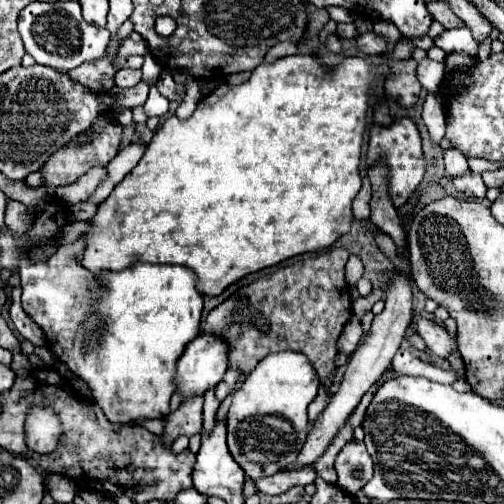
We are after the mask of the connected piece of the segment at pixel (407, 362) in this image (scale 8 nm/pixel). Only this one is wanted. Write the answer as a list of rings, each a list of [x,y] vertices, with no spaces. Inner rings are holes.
[[[401,348],[395,358],[393,358],[393,368],[395,372],[399,374],[415,374],[415,376],[425,376],[429,380],[435,380],[435,382],[443,382],[443,384],[453,384],[461,378],[465,378],[465,374],[457,374],[453,370],[441,370],[433,364],[427,364],[419,358],[415,358],[409,350]]]

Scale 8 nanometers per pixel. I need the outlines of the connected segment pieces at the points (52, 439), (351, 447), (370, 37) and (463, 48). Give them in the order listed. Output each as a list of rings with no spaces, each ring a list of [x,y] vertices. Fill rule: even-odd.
[[[48,405],[33,406],[25,422],[25,440],[27,446],[37,454],[49,454],[57,450],[61,442],[63,428],[58,418]]]
[[[355,440],[347,442],[335,458],[335,472],[339,476],[337,484],[343,486],[345,492],[355,494],[361,490],[373,476],[373,462],[365,444]]]
[[[367,32],[367,34],[361,34],[357,38],[357,46],[365,54],[385,54],[387,48],[389,48],[389,42],[375,32]]]
[[[453,28],[453,30],[445,30],[443,34],[439,34],[433,40],[435,46],[439,46],[441,50],[449,52],[469,52],[469,54],[477,54],[477,42],[471,38],[471,32],[467,28]]]

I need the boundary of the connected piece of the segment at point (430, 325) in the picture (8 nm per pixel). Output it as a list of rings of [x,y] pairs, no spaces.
[[[415,314],[415,320],[417,320],[417,322],[415,322],[417,334],[421,334],[421,338],[425,340],[427,348],[429,348],[435,356],[439,356],[439,358],[443,358],[443,360],[447,360],[451,354],[457,354],[457,356],[459,356],[457,338],[451,336],[443,326],[439,326],[439,324],[435,324],[435,322],[419,316],[419,314]]]

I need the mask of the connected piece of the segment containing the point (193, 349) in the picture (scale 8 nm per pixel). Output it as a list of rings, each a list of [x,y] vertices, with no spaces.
[[[201,332],[197,338],[193,338],[177,362],[177,390],[183,392],[183,398],[189,398],[193,394],[203,394],[207,388],[217,386],[227,370],[227,358],[229,358],[229,348],[219,336]]]

